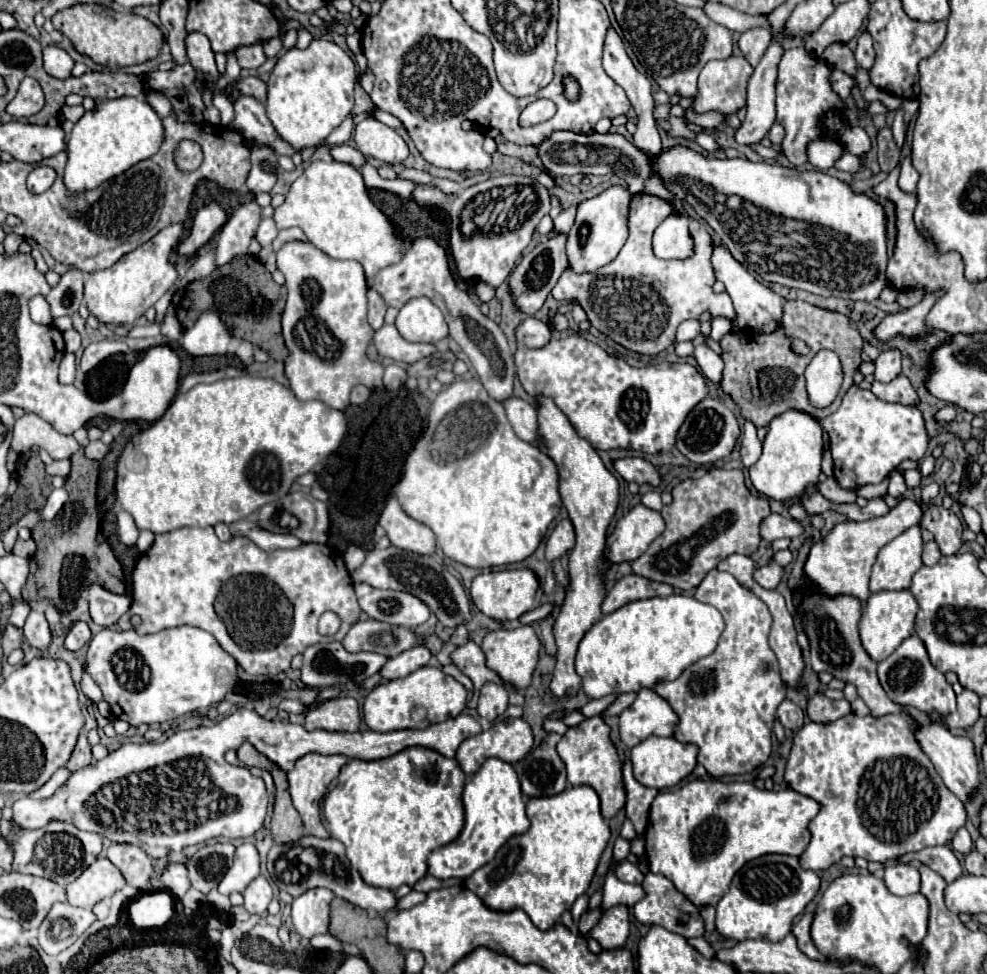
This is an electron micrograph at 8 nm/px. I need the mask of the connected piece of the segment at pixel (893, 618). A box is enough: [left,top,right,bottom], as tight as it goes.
[859,590,917,662]

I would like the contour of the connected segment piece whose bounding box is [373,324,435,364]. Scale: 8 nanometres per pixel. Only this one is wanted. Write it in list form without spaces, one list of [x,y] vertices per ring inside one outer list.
[[[385,324],[383,328],[379,328],[373,336],[373,344],[379,352],[381,358],[389,358],[397,364],[415,364],[421,358],[429,356],[435,352],[433,344],[413,344],[407,342],[399,330],[395,326]]]

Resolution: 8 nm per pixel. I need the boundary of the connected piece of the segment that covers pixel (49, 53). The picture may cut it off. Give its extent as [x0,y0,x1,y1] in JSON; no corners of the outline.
[43,46,75,80]

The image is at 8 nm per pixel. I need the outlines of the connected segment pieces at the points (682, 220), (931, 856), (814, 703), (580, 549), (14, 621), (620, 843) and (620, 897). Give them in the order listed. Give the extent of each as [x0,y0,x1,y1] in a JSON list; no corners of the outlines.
[[653,214,693,259],[899,846,963,882],[807,694,851,722],[533,394,619,696],[9,602,31,628],[613,836,630,862],[603,870,645,910]]

